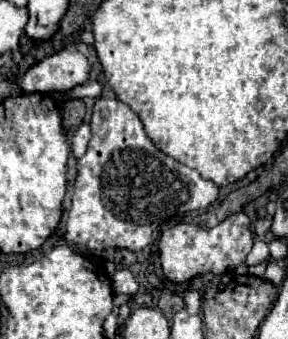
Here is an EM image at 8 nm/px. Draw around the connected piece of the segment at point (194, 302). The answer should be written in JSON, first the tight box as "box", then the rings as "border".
{"box":[183,292,201,314],"border":[[[187,292],[183,296],[183,302],[185,302],[189,314],[199,314],[199,306],[201,306],[201,294],[199,292]]]}

